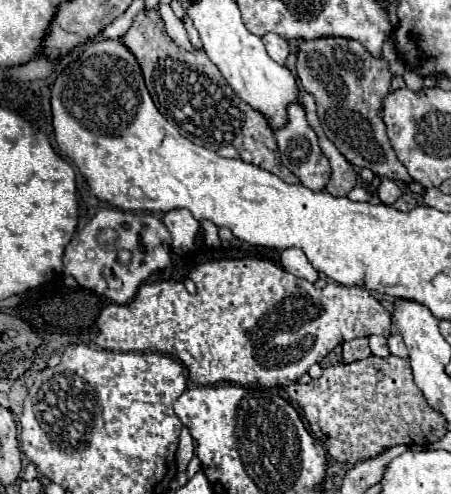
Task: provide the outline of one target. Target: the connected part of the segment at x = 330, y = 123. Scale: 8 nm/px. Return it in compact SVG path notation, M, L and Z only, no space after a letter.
M314 39L298 45L298 79L304 89L316 97L318 117L324 123L326 137L358 169L368 167L378 177L412 183L406 167L398 161L382 121L384 99L390 93L390 71L384 57L372 57L362 43L352 39Z

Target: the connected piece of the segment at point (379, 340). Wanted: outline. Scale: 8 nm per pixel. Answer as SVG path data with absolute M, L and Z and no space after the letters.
M372 335L372 337L370 337L370 349L372 349L372 353L378 355L378 357L388 357L388 355L390 355L390 351L388 351L388 341L386 341L384 337L380 337L380 335Z

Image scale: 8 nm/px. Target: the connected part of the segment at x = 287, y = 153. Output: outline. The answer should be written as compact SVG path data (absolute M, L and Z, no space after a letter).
M294 103L288 107L288 125L276 131L276 141L282 153L282 163L300 179L300 183L312 191L324 191L326 183L330 181L330 163L324 157L324 153L318 147L318 137L316 133L310 129L306 117L304 117L304 109Z

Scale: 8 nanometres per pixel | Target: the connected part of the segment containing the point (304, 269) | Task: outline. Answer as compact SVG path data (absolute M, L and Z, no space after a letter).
M286 249L282 251L282 267L296 275L296 277L302 277L302 279L308 279L310 283L314 283L318 279L318 271L310 265L310 261L304 257L304 251L302 249Z

